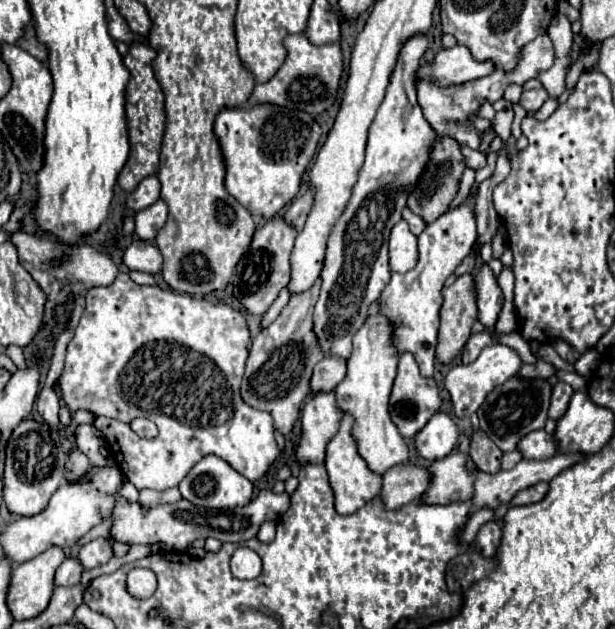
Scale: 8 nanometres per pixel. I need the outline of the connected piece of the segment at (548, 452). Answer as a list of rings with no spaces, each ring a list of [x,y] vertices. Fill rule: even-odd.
[[[543,429],[525,435],[517,447],[527,459],[549,459],[557,453],[555,437],[551,433],[545,433]]]

